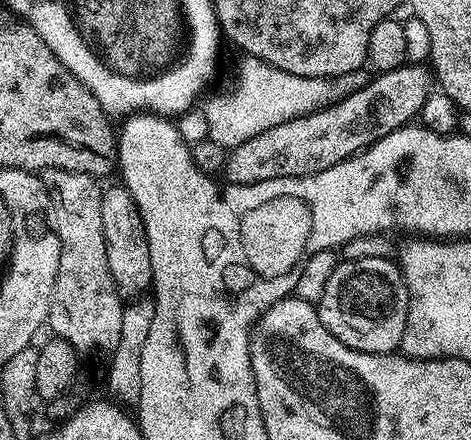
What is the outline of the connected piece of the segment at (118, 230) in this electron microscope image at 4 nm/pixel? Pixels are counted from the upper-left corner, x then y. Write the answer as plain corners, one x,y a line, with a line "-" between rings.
116,185
110,190
108,187
101,196
103,240
107,244
107,268
111,268
111,280
115,280
117,295
123,300
137,300
148,295
153,285
151,248
147,244
143,220
135,208
135,200
131,200
131,192
127,192
124,185

